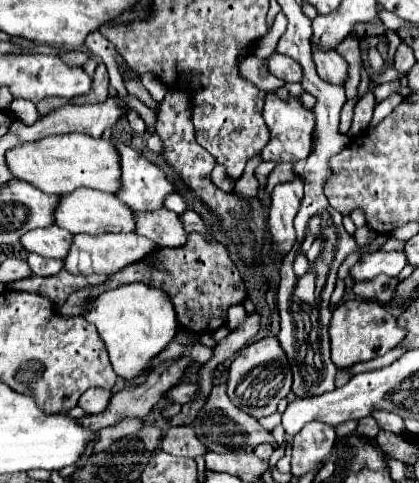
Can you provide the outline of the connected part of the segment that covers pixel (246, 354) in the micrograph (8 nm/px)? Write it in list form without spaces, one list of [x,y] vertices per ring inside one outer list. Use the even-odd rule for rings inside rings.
[[[268,336],[240,350],[240,356],[230,364],[228,370],[228,396],[246,414],[254,418],[270,416],[278,410],[282,398],[290,394],[292,372],[278,338]]]

